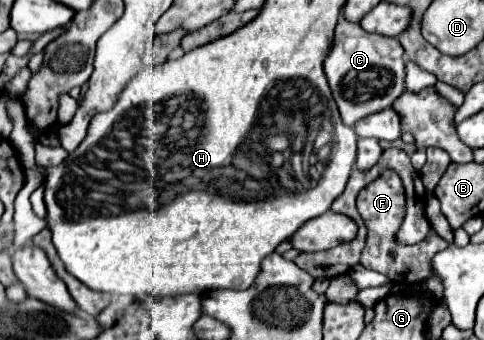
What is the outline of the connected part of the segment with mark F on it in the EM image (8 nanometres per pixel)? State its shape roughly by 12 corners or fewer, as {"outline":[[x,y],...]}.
{"outline":[[388,170],[358,194],[368,238],[360,264],[420,284],[448,242],[398,244],[406,194]]}

